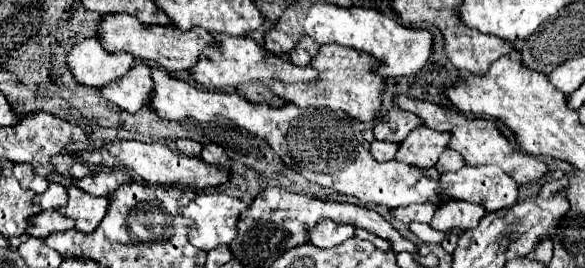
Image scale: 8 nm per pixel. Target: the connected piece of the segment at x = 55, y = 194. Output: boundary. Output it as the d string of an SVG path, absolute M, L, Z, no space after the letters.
M52 182L44 194L36 196L36 204L42 210L58 210L58 208L62 208L66 204L66 200L68 200L66 188L56 184L56 182Z

